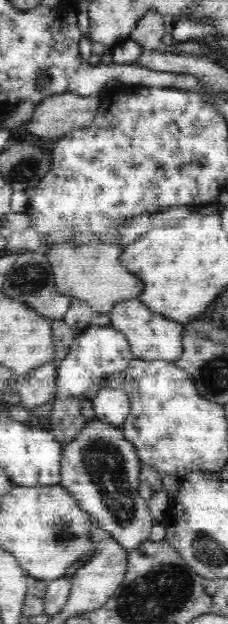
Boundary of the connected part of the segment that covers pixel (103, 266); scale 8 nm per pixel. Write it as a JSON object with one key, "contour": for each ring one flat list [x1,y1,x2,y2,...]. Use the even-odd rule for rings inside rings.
{"contour":[[56,237,51,245,45,244,40,251,47,254,58,292,73,300,87,302,96,314,109,314,116,303,137,299,143,292,143,282,120,264,121,246,103,243,73,245,65,237]]}

